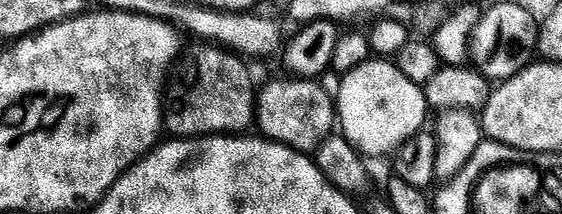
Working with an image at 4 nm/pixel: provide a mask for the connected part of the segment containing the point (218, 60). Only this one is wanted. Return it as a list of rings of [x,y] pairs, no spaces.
[[[224,49],[208,51],[200,59],[200,76],[196,79],[196,88],[188,99],[188,104],[180,111],[177,119],[169,118],[166,123],[176,137],[211,137],[227,135],[240,137],[257,122],[256,105],[258,87],[252,84],[252,75],[243,58]]]

